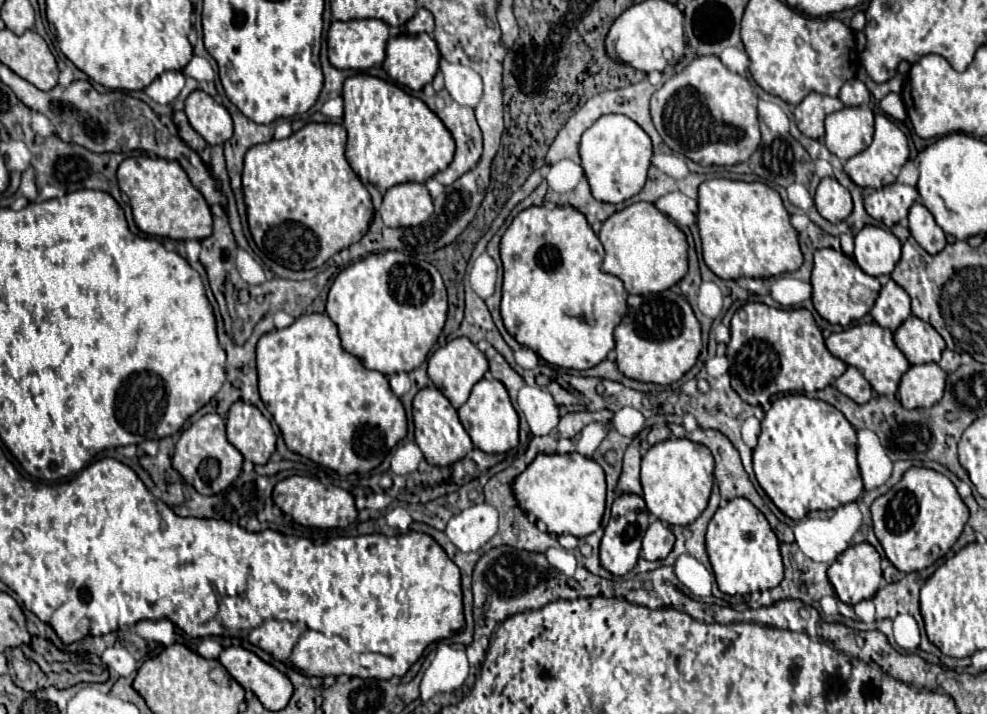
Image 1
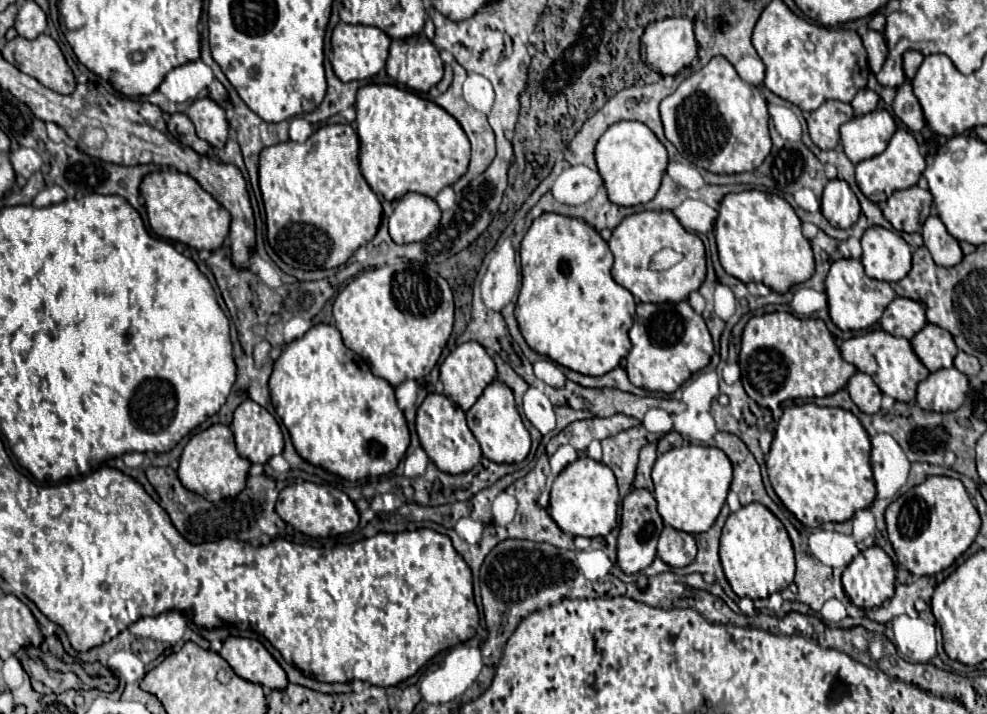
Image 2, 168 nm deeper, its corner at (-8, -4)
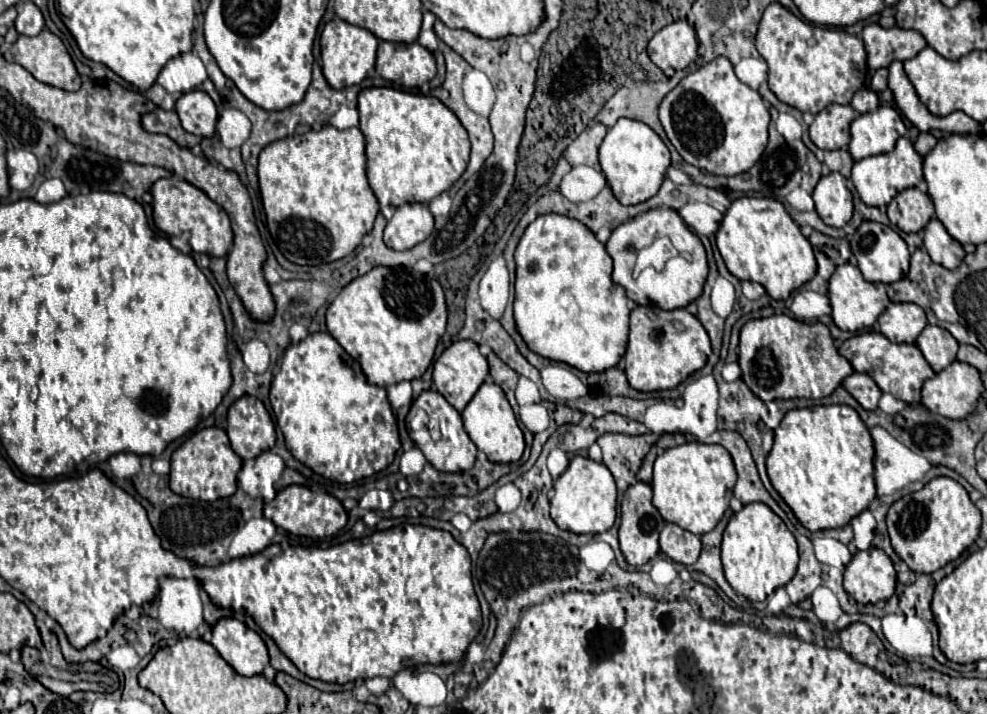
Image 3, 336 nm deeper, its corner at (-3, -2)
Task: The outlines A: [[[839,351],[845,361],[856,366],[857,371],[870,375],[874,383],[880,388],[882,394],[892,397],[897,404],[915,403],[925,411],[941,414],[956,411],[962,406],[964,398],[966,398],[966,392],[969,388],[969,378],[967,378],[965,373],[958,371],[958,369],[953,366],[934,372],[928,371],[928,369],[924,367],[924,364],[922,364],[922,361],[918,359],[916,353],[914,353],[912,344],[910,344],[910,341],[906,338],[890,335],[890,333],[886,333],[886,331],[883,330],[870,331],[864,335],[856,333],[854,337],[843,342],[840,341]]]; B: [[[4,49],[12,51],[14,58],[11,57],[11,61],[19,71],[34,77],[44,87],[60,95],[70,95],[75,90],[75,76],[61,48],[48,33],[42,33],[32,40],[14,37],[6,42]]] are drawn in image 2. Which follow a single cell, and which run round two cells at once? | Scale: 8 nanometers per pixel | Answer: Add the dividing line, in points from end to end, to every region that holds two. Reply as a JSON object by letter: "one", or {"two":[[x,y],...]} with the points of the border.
{"A":{"two":[[931,372],[916,386],[914,402]]},"B":"one"}

